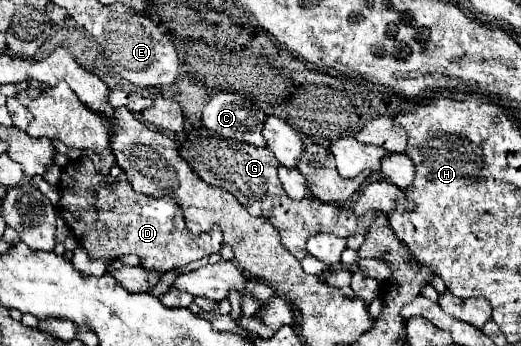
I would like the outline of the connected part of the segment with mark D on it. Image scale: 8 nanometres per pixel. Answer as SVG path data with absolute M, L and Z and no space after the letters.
M88 155L68 161L58 181L60 201L56 203L58 215L64 219L74 239L88 251L92 259L120 259L124 255L138 255L140 267L146 271L166 273L170 269L186 267L192 261L218 253L222 249L222 231L214 227L208 233L192 235L186 229L179 205L170 196L148 197L134 193L124 177L108 181L94 169Z

